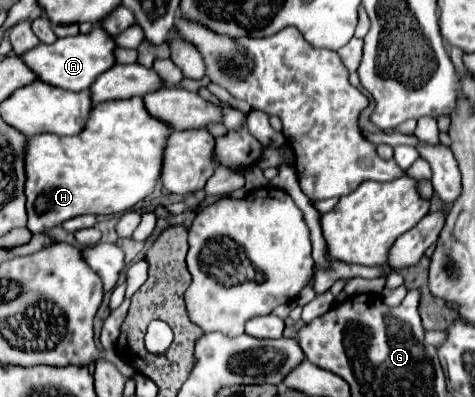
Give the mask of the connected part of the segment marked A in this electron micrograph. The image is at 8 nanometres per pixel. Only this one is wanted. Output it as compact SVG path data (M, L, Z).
M95 26L89 34L59 38L53 44L37 44L35 48L23 52L19 58L45 84L79 92L79 90L87 90L91 86L91 80L95 80L95 76L103 74L115 64L113 48L115 48L113 36L109 36L103 28Z

